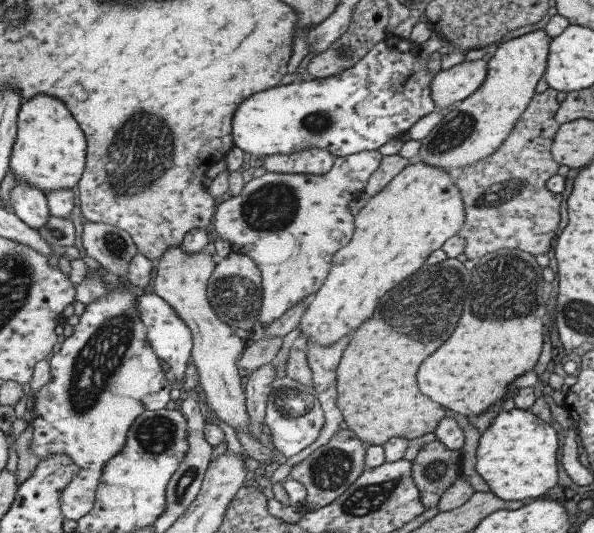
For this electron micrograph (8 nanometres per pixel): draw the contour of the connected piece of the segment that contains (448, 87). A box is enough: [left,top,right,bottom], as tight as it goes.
[430,59,488,112]

